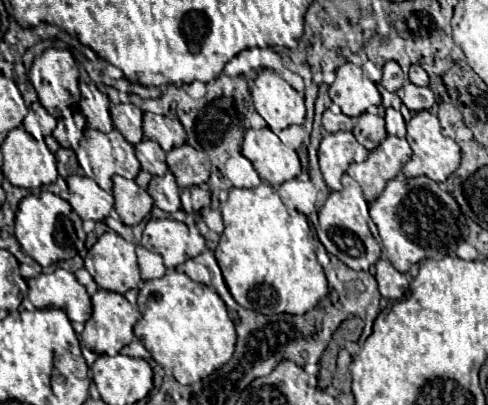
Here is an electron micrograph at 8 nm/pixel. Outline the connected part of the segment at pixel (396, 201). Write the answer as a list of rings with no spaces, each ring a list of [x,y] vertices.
[[[426,176],[390,180],[370,206],[370,218],[374,218],[388,260],[398,272],[408,272],[412,264],[426,258],[436,260],[454,252],[458,242],[468,236],[468,226],[458,202],[444,192],[438,182]]]

